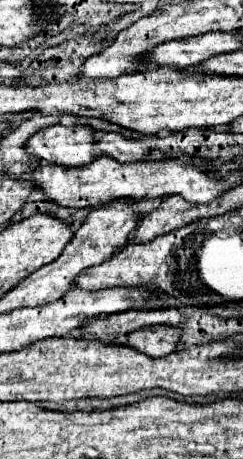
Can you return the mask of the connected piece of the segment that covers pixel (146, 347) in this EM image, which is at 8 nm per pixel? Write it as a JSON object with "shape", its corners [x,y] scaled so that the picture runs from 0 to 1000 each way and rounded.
{"shape":[[[695,708],[597,712],[531,725],[531,752],[613,778],[679,778],[712,769],[737,739],[745,739],[745,717]]]}

